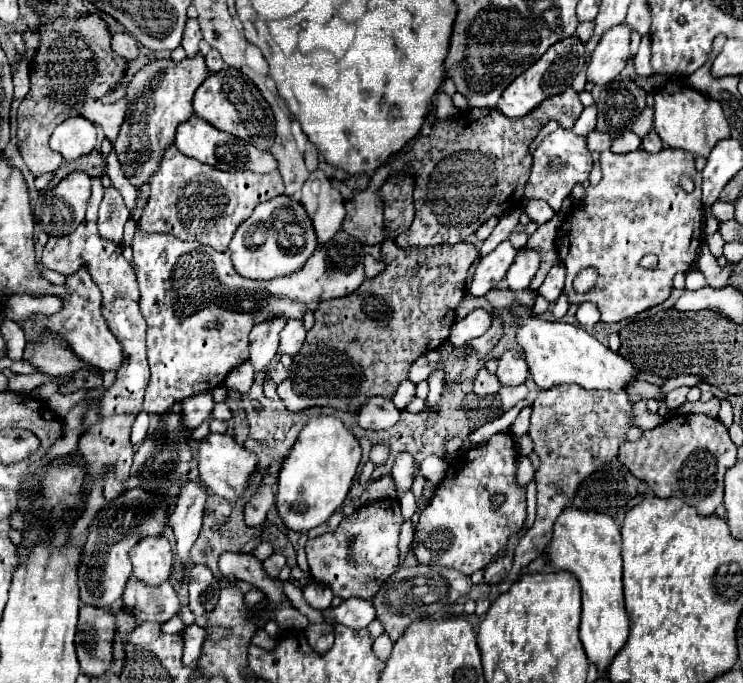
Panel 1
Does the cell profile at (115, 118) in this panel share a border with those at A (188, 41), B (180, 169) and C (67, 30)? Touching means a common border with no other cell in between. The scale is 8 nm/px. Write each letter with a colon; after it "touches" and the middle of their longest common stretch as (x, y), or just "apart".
A: apart
B: apart
C: touches (86, 99)

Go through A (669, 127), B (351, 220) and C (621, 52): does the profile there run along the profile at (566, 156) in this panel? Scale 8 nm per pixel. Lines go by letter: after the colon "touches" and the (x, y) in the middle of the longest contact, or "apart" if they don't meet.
A: apart
B: touches (526, 181)
C: apart

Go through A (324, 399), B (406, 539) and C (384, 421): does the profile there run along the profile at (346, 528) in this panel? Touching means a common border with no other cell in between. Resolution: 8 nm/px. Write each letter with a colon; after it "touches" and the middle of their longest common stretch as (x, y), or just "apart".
A: apart
B: touches (398, 542)
C: apart

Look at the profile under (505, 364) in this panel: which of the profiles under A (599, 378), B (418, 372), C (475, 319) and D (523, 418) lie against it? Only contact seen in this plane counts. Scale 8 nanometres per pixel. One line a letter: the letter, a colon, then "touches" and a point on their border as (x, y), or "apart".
A: touches (525, 361)
B: apart
C: apart
D: apart

